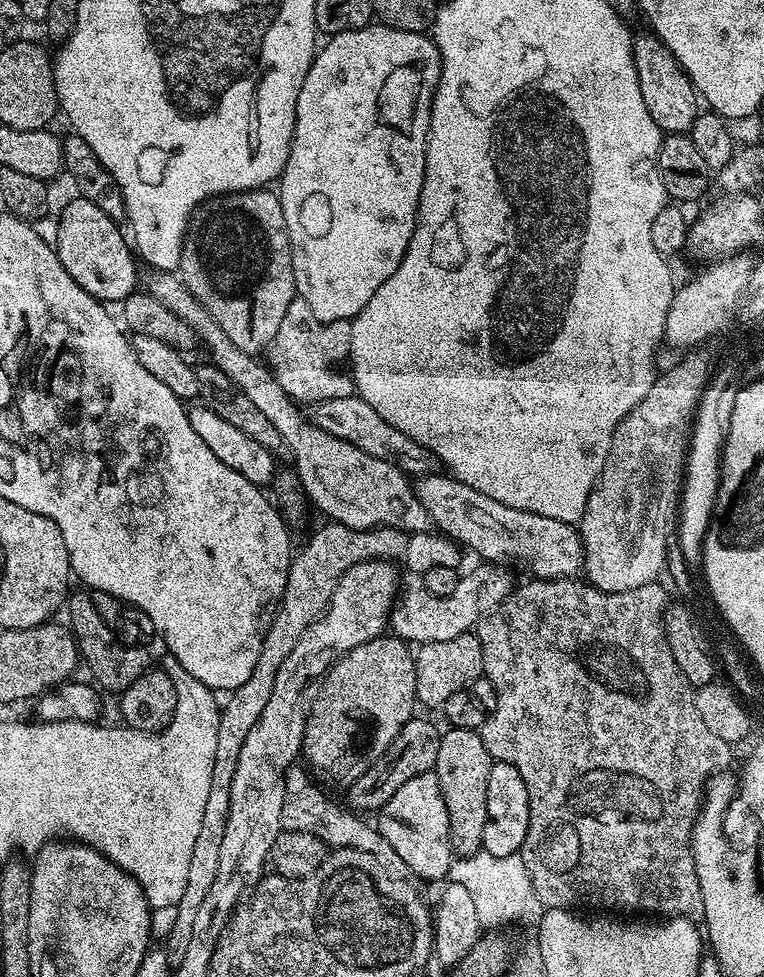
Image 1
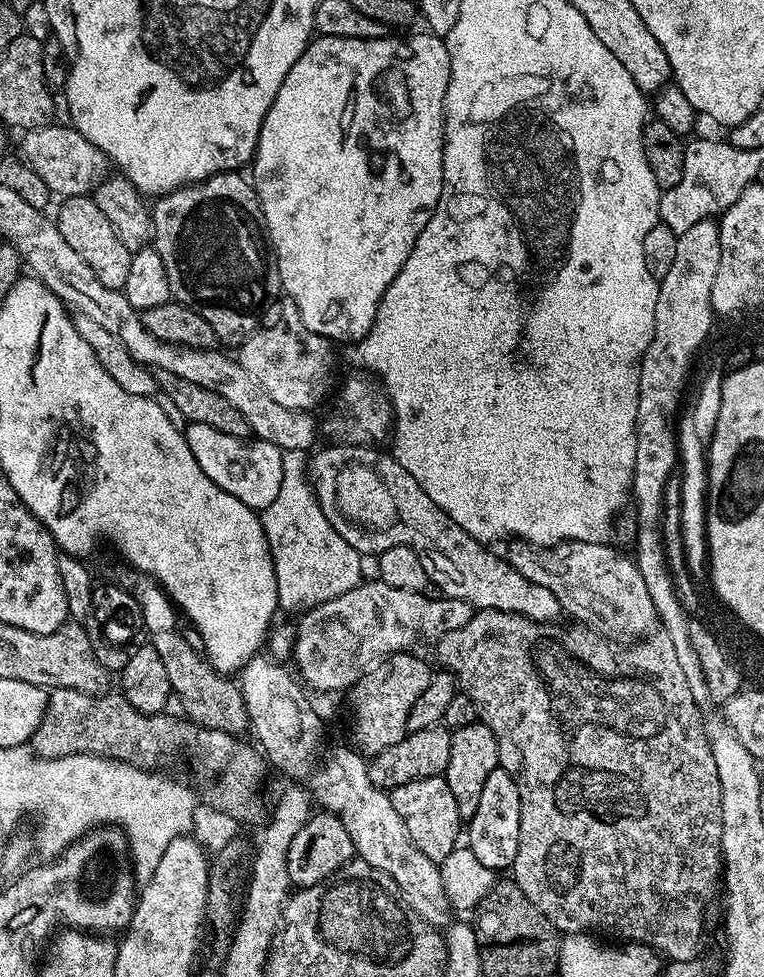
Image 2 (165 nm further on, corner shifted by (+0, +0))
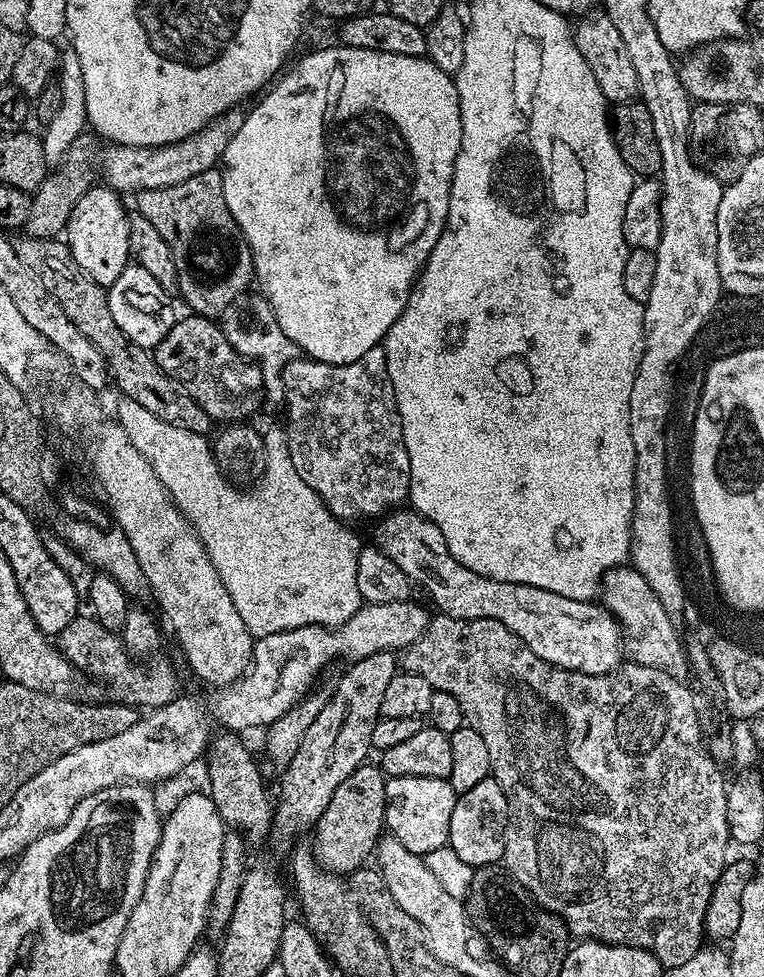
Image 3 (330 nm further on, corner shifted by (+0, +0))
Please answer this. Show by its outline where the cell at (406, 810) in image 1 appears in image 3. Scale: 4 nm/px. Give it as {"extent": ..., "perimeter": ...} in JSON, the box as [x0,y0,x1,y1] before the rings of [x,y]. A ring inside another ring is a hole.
{"extent":[384,776,458,857],"perimeter":[[[390,776],[385,779],[384,785],[386,786],[384,827],[395,840],[402,842],[406,850],[422,857],[447,845],[450,834],[450,814],[454,814],[458,795],[448,785],[447,780]]]}

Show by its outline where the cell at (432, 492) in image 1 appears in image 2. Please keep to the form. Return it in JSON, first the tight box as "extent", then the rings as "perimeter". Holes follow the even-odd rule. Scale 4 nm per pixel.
{"extent":[506,539,657,642],"perimeter":[[[513,539],[509,544],[512,545],[506,551],[508,563],[522,574],[522,578],[546,586],[546,590],[558,598],[561,613],[568,615],[569,612],[577,625],[591,628],[605,640],[613,642],[635,642],[657,627],[654,602],[650,602],[646,581],[642,579],[635,559],[611,548],[611,543],[591,544],[574,540],[542,548]]]}

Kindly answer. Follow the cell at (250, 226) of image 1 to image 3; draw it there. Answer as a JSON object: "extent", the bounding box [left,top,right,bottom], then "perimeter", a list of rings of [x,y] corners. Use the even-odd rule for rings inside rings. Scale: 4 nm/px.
{"extent":[135,168,253,318],"perimeter":[[[216,168],[206,170],[202,174],[194,174],[194,178],[186,178],[186,182],[178,182],[178,186],[166,186],[162,190],[146,190],[135,197],[139,215],[145,216],[158,234],[166,238],[166,246],[170,246],[176,277],[180,287],[179,295],[189,304],[191,311],[197,316],[220,318],[229,311],[228,308],[248,287],[253,287],[252,251],[240,228],[234,222],[234,214],[230,214],[230,206],[226,206],[226,198],[222,194],[222,175]]]}

